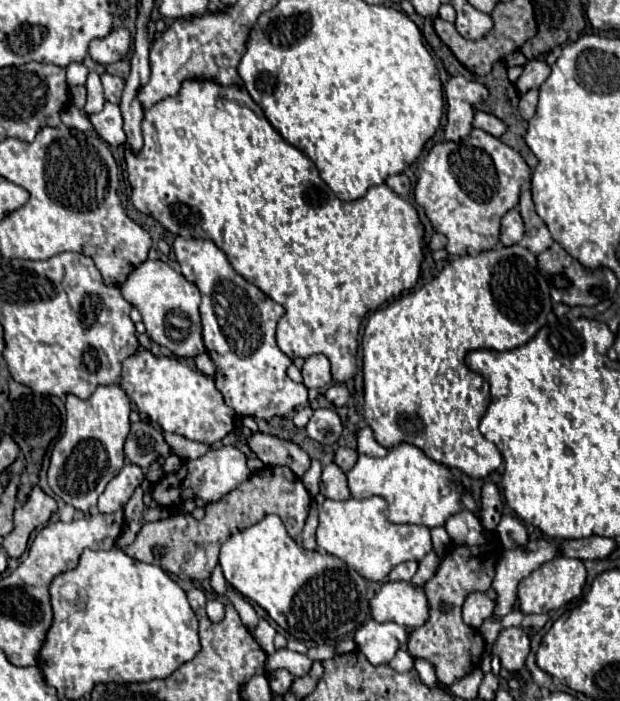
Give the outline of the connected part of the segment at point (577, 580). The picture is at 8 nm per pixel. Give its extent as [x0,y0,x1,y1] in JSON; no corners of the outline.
[518,556,586,614]

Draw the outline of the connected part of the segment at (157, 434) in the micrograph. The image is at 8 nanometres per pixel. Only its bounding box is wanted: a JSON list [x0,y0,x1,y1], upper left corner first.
[124,422,172,470]

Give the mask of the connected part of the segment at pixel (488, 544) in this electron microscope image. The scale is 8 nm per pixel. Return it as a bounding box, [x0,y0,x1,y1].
[408,532,502,684]

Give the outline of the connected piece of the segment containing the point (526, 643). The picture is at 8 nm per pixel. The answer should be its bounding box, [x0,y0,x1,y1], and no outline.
[494,626,530,672]

